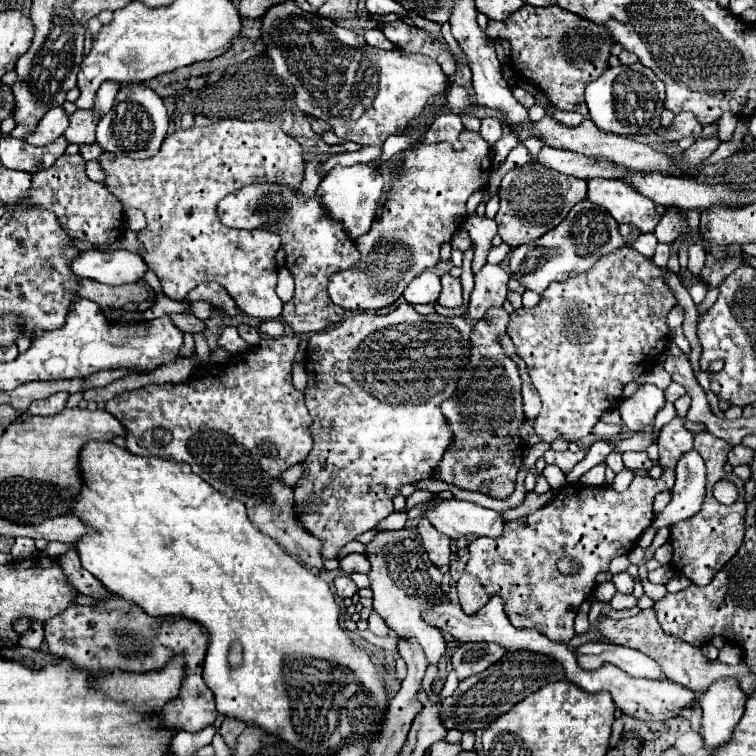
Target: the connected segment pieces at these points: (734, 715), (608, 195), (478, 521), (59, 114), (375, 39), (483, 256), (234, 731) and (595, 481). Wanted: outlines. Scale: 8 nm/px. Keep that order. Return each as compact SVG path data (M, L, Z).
M733 677L715 681L705 693L699 695L707 751L715 751L721 743L731 739L731 733L745 711L745 701L747 693L741 691L739 681Z
M591 179L587 181L587 199L605 207L617 223L629 223L641 229L641 233L653 233L661 215L655 211L655 203L621 181Z
M435 497L431 507L423 509L423 517L427 517L431 525L435 525L443 535L451 539L467 535L499 537L505 525L505 521L497 511L485 509L469 501L439 499L439 497Z
M53 107L43 115L43 119L37 123L37 129L33 133L25 135L25 141L31 145L47 145L53 143L59 135L65 133L69 127L69 117L61 107Z
M371 29L371 31L365 31L365 41L369 45L375 45L379 49L395 49L395 45L383 35L383 31L379 29Z
M467 217L465 229L471 235L475 257L473 257L473 273L477 273L487 263L487 253L491 249L491 239L497 235L497 223L493 219Z
M225 719L225 721L223 721L219 733L221 733L221 737L225 739L225 743L227 743L229 749L235 749L237 737L243 733L245 727L247 727L247 725L245 725L243 721L237 721L237 719Z
M605 463L593 467L591 471L587 471L579 481L583 485L589 485L589 487L595 487L595 485L603 485L603 479L605 479Z

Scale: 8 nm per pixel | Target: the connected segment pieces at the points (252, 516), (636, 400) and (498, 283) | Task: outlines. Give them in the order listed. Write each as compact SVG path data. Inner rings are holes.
M263 337L259 345L231 355L231 359L225 363L215 363L213 367L197 365L191 377L183 383L153 383L137 391L125 391L107 401L105 407L119 423L123 423L127 431L127 449L131 453L189 463L191 469L211 487L225 493L227 497L243 501L249 521L257 525L265 535L275 539L285 551L299 557L309 567L323 571L323 559L319 555L321 543L299 525L293 513L293 489L279 481L279 475L285 469L307 459L313 445L309 433L311 415L305 407L303 393L297 391L291 381L291 365L299 349L299 341L299 337Z
M639 385L639 389L621 403L621 417L623 423L631 429L631 431L643 431L647 425L653 423L657 411L665 405L665 397L663 391L655 385Z
M485 265L475 275L475 289L469 301L469 317L479 319L485 315L489 307L501 307L507 299L507 281L509 273L503 271L499 265Z

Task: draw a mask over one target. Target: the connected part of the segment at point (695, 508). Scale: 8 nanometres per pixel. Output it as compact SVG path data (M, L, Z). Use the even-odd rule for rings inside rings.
M689 451L687 455L683 455L677 463L675 473L677 479L671 489L673 493L671 503L659 515L655 515L653 521L655 529L671 527L683 519L697 515L703 505L707 475L705 475L705 463L701 455L697 451Z

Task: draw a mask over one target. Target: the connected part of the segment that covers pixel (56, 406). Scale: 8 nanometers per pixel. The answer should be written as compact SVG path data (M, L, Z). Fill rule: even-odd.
M55 393L47 399L41 399L41 401L33 401L29 405L29 413L31 415L57 415L63 407L65 407L65 401L67 401L67 393Z

